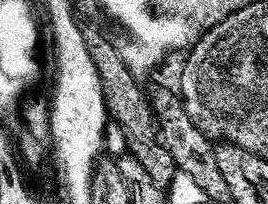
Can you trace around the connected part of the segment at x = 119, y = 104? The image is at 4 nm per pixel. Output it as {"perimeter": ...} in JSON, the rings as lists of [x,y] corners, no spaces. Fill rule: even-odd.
{"perimeter":[[[83,26],[85,46],[89,57],[97,69],[101,80],[102,94],[106,105],[107,116],[111,122],[118,123],[127,152],[147,169],[148,175],[159,186],[165,186],[176,172],[176,166],[171,153],[160,142],[157,132],[157,122],[149,98],[142,93],[141,85],[133,73],[128,71],[122,59],[121,50],[96,27]]]}

